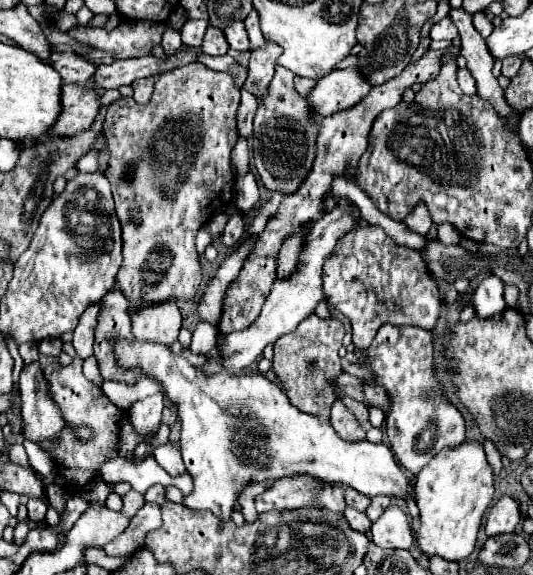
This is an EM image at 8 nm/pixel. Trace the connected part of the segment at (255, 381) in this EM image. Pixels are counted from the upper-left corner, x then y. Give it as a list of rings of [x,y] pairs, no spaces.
[[[119,339],[115,345],[115,355],[119,365],[123,367],[139,367],[143,375],[149,375],[157,381],[161,381],[165,395],[175,403],[179,421],[181,421],[181,455],[185,469],[189,473],[209,473],[209,489],[205,485],[199,485],[197,491],[193,491],[189,497],[185,497],[183,505],[191,509],[211,509],[221,521],[231,521],[233,507],[237,503],[239,493],[249,483],[263,483],[263,481],[275,481],[285,475],[293,473],[311,473],[315,477],[321,477],[323,481],[341,481],[347,487],[357,489],[359,493],[365,493],[367,497],[375,495],[387,495],[395,501],[407,501],[407,497],[415,499],[413,483],[407,479],[405,471],[397,463],[395,455],[385,443],[347,443],[343,441],[331,423],[321,423],[317,417],[311,417],[311,413],[303,413],[299,407],[291,405],[285,391],[269,381],[263,373],[247,373],[247,375],[227,375],[227,373],[213,373],[207,375],[193,365],[185,357],[175,357],[169,347],[157,345],[157,343],[141,343],[141,341],[127,341]]]

